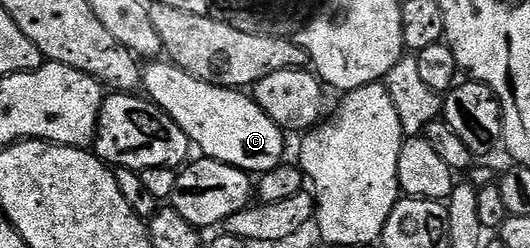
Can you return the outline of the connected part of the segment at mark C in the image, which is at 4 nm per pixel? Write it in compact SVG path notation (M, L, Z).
M160 62L149 63L152 65L149 68L147 65L142 72L142 88L147 99L174 118L205 157L228 163L249 174L263 174L285 163L284 129L264 113L262 106L258 106L247 91L199 80L171 62L156 63Z

